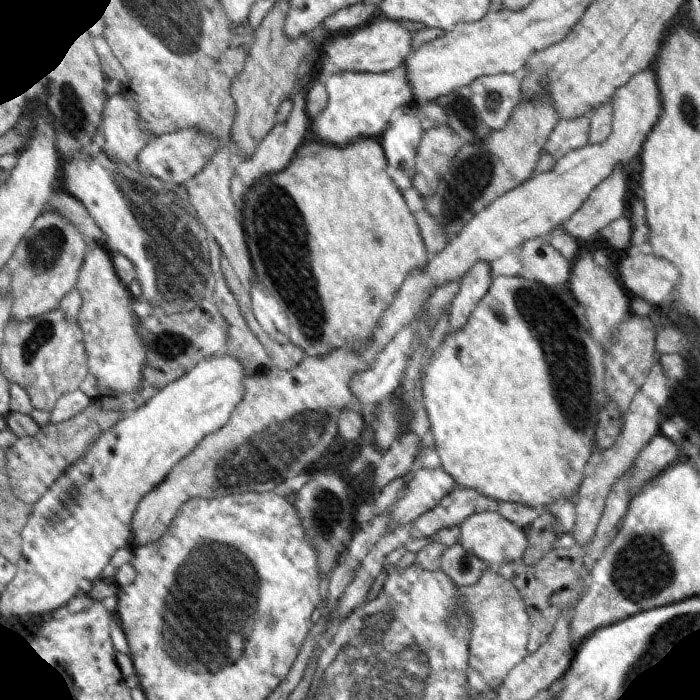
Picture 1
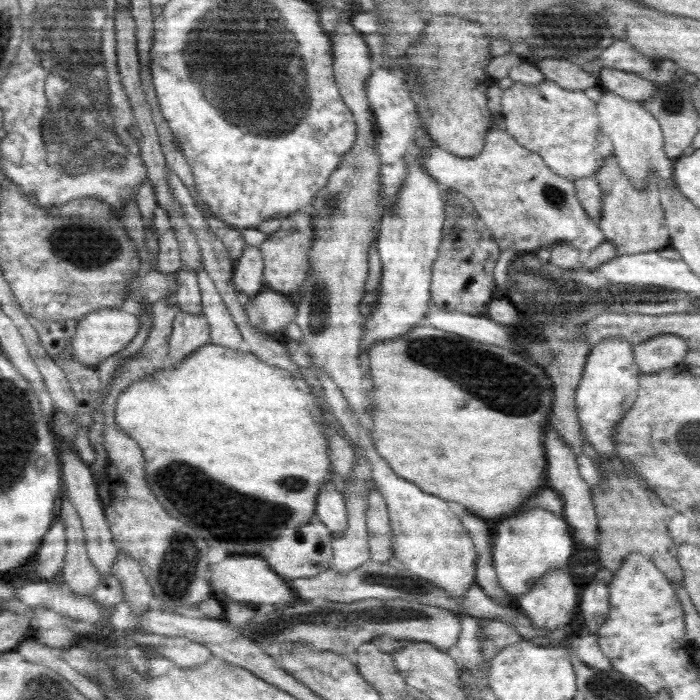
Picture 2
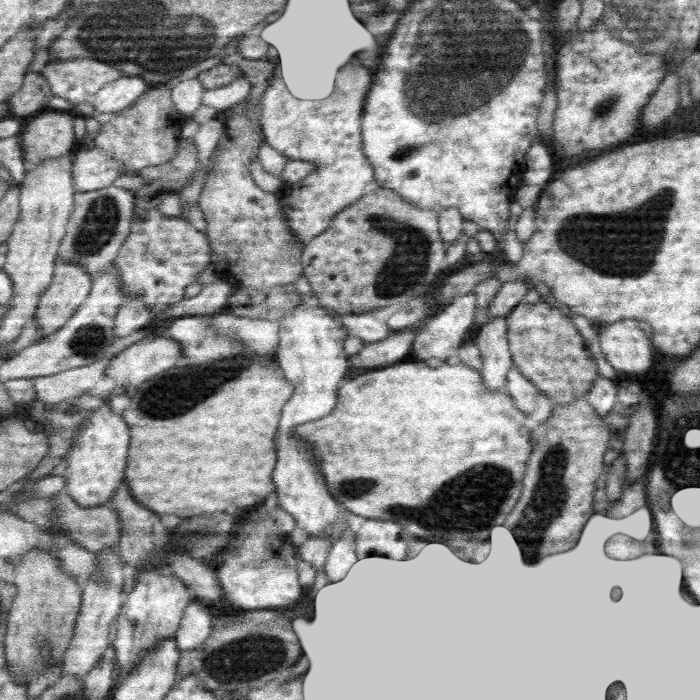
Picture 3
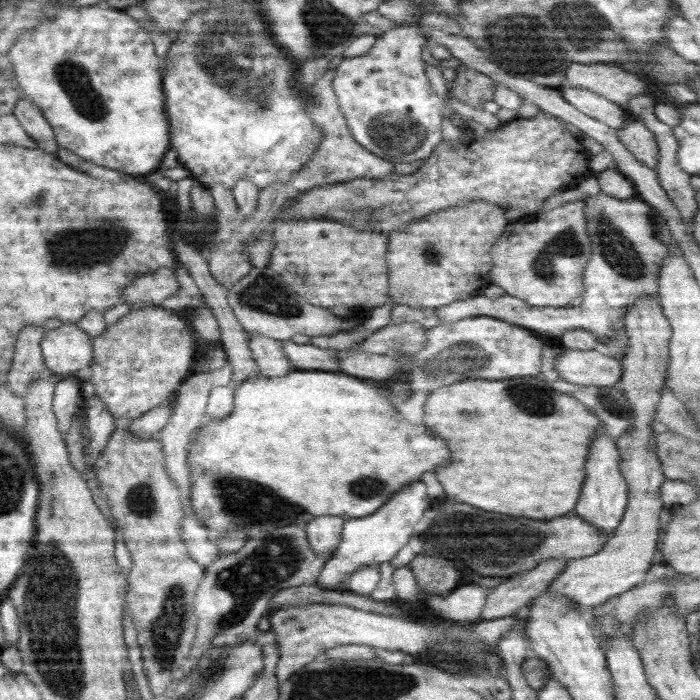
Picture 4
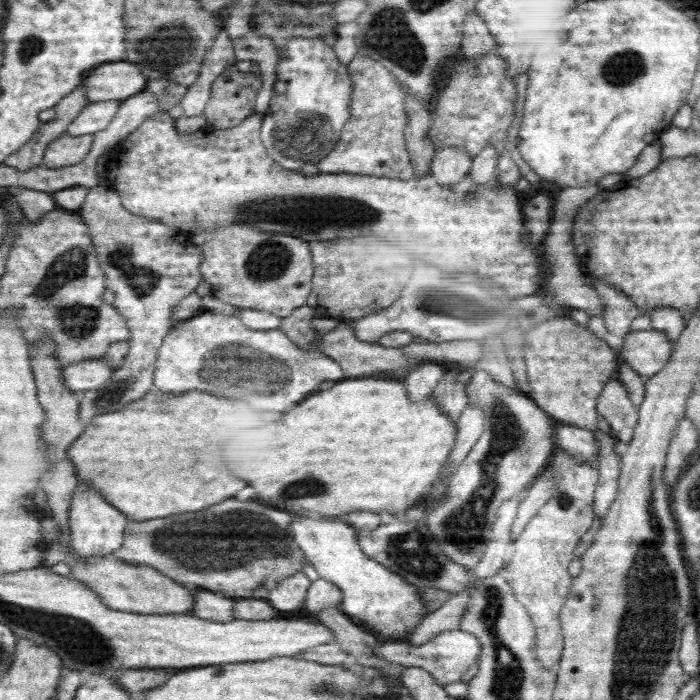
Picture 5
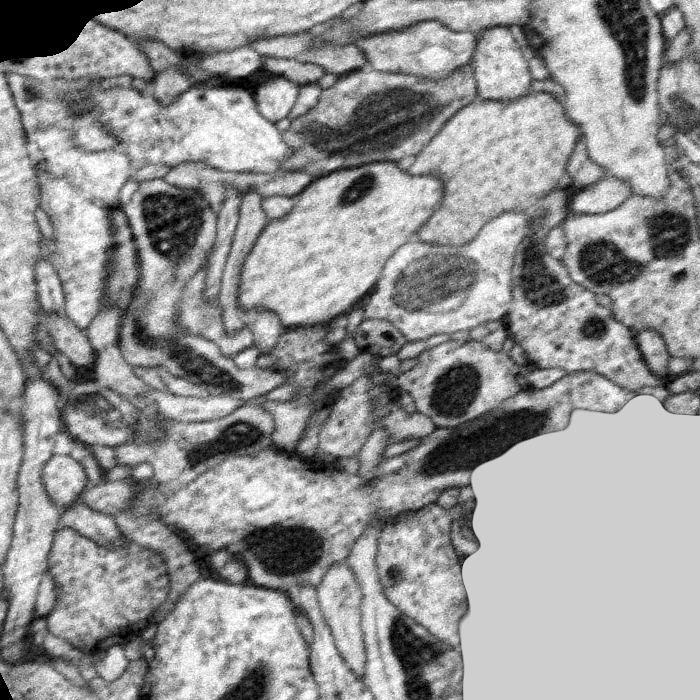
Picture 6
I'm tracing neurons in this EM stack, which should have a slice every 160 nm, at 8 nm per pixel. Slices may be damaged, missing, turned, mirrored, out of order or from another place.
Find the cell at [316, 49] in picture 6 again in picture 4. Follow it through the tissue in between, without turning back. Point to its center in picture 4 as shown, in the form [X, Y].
[507, 599]

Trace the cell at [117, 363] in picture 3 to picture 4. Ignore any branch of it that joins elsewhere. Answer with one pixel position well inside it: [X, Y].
[593, 368]

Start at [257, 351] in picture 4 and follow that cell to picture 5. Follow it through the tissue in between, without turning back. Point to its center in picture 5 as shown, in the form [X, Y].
[419, 384]

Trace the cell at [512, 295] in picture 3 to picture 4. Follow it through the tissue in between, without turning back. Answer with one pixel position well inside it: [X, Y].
[162, 283]

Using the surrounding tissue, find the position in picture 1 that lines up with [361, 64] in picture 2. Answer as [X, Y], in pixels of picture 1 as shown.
[131, 534]

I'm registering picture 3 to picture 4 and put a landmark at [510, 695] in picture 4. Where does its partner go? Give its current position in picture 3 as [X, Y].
[189, 695]

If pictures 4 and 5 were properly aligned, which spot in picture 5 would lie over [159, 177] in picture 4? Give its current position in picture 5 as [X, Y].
[540, 177]

